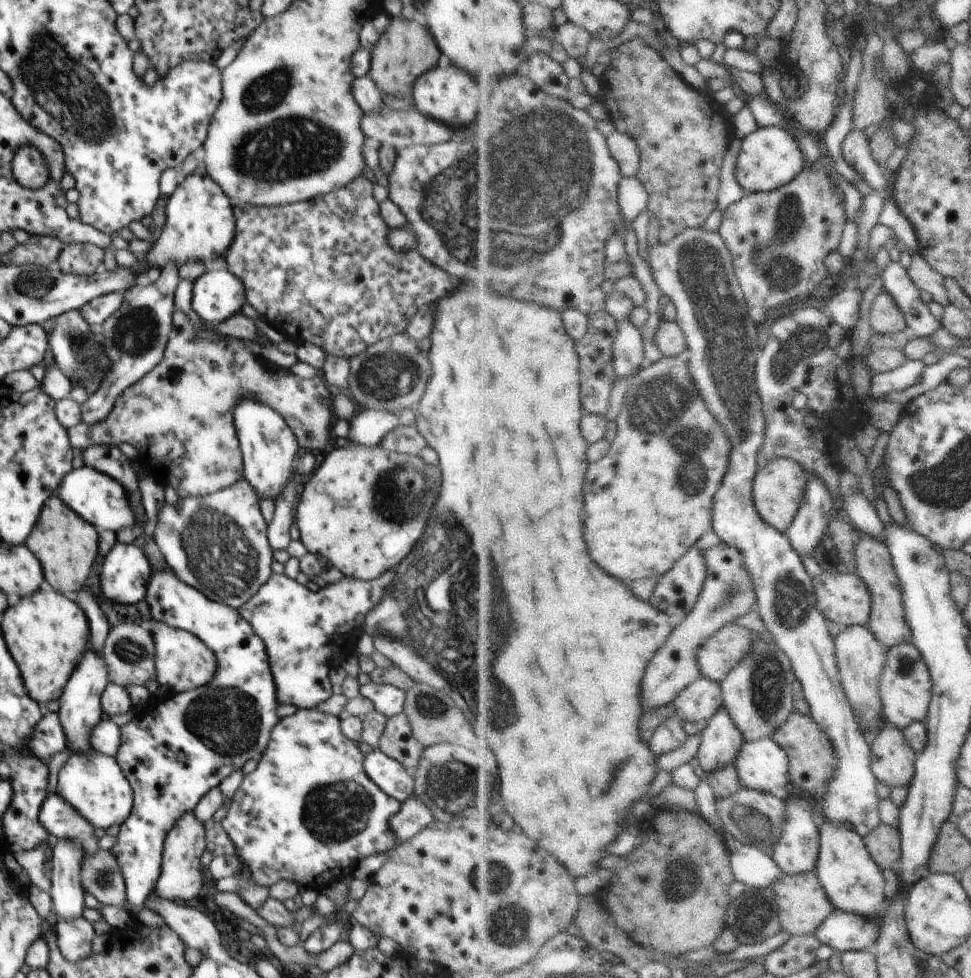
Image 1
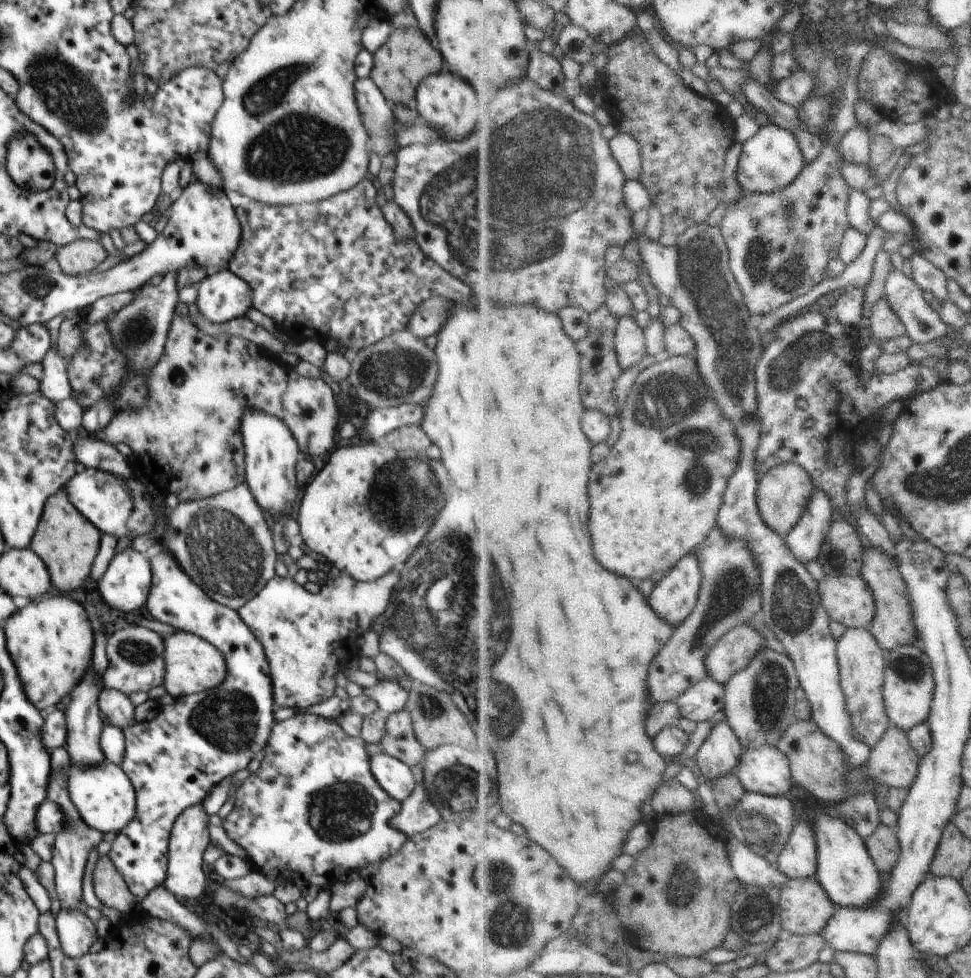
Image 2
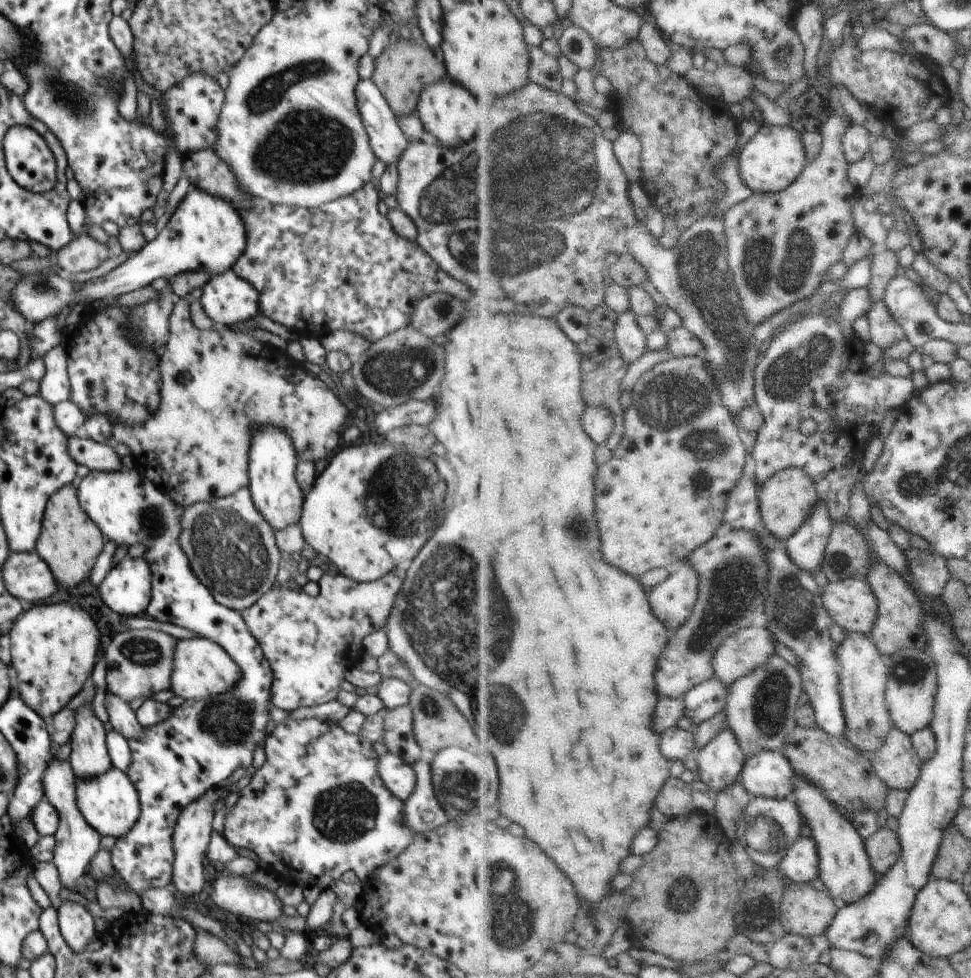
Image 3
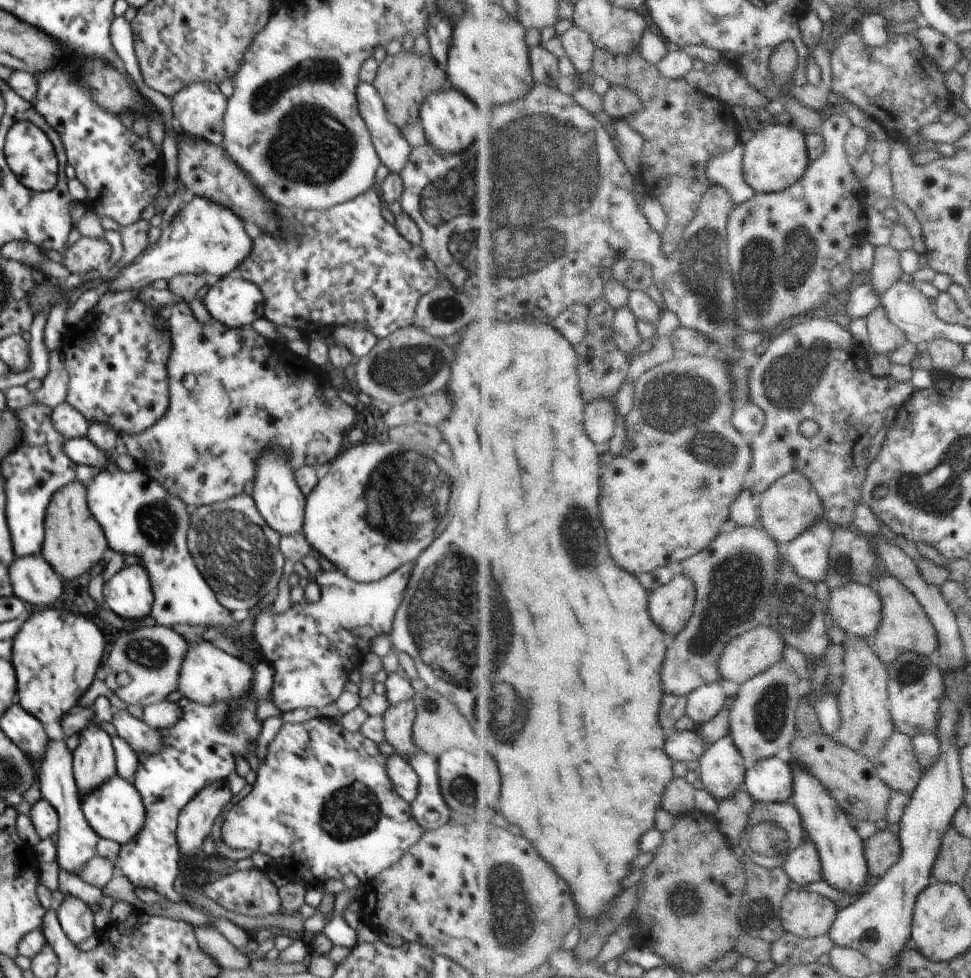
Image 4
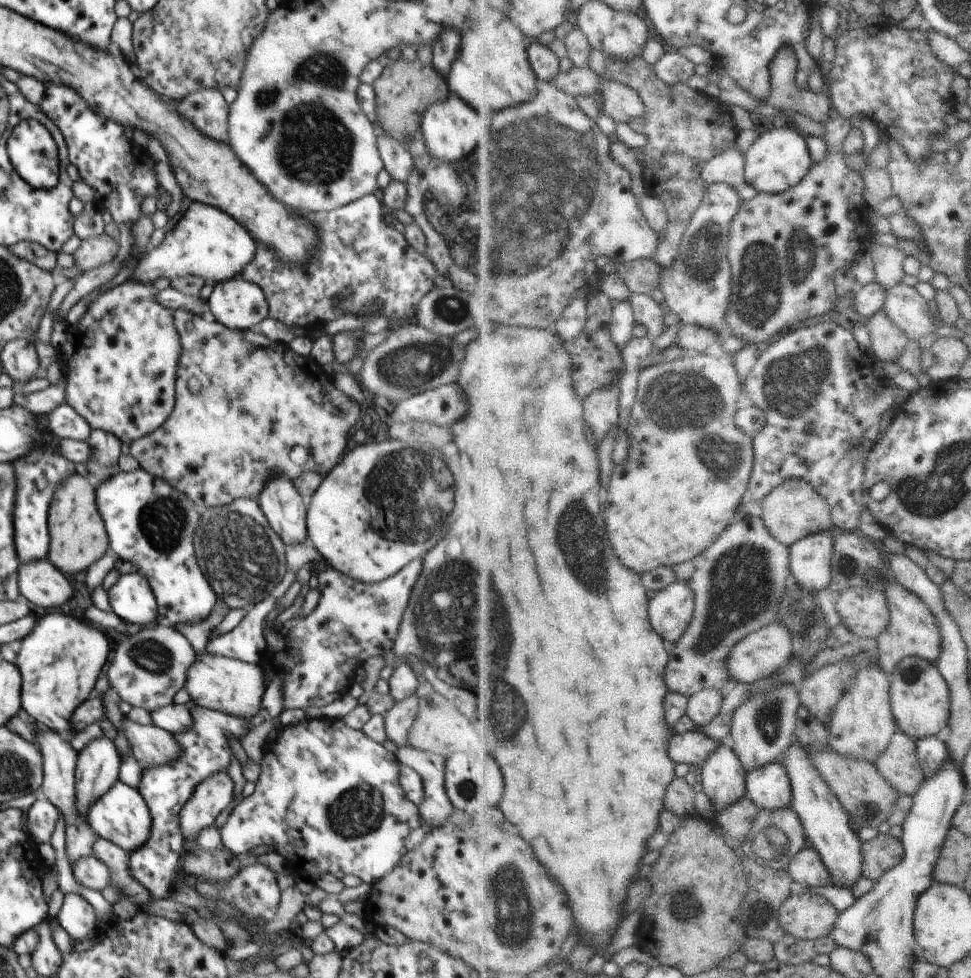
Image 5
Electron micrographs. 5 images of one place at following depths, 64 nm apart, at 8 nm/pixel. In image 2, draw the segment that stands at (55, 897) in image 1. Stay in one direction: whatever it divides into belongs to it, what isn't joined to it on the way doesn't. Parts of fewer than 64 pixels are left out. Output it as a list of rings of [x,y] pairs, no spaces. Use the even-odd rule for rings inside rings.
[[[66,767],[58,770],[58,772],[51,772],[48,784],[48,799],[56,802],[66,816],[66,828],[56,835],[56,841],[51,850],[51,864],[54,868],[54,884],[56,886],[56,896],[58,896],[58,902],[60,902],[60,910],[85,912],[87,906],[82,896],[82,885],[86,862],[88,862],[90,852],[98,847],[104,836],[102,832],[90,828],[84,823],[78,810],[76,810],[76,806],[73,806],[70,796],[68,796],[68,790],[66,790]]]

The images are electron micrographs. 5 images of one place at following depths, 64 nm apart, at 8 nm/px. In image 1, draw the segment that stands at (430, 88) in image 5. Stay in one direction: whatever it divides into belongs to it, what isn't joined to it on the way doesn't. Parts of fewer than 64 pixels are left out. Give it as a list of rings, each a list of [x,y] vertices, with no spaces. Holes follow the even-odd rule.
[[[400,15],[392,18],[390,26],[381,34],[380,40],[374,44],[370,56],[369,78],[382,93],[398,97],[405,97],[406,94],[412,93],[416,78],[444,61],[426,24],[418,17],[408,20]]]

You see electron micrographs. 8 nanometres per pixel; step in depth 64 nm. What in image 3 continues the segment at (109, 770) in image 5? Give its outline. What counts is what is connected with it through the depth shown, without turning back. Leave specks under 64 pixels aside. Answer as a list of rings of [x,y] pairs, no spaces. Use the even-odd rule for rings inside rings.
[[[92,704],[83,705],[74,710],[76,712],[76,724],[70,736],[71,750],[69,762],[75,778],[96,778],[112,768],[110,756],[106,748],[106,730],[104,724],[98,720],[92,709]]]

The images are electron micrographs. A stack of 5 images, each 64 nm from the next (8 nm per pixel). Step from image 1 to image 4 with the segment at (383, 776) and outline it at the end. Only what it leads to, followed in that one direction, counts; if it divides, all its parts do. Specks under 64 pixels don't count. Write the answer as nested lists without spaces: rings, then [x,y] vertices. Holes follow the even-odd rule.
[[[393,754],[387,758],[387,773],[395,791],[411,803],[418,794],[419,778],[416,771],[400,755]]]

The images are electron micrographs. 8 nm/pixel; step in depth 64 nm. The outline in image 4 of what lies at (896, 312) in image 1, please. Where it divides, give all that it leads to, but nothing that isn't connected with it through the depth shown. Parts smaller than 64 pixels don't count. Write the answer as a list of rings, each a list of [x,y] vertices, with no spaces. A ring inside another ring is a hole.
[[[884,305],[868,317],[868,331],[872,347],[880,355],[892,356],[909,341],[904,330],[890,320],[888,309]]]

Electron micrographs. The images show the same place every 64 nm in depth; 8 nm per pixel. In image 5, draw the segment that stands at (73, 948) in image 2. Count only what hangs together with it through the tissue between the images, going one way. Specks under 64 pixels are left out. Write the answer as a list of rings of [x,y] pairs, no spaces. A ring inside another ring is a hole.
[[[66,893],[62,907],[56,914],[57,922],[74,943],[93,936],[97,919],[94,907],[80,893]]]

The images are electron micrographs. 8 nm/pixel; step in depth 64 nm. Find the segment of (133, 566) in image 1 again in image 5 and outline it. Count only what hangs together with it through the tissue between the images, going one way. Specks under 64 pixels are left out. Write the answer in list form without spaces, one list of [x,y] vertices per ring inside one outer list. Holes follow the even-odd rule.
[[[135,569],[122,575],[107,593],[113,612],[130,624],[156,622],[158,605],[148,581]]]

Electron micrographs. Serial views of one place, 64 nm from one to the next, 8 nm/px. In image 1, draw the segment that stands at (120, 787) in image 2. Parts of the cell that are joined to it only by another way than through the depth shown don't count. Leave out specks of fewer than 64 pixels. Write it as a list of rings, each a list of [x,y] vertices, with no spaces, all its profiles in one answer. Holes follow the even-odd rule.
[[[69,752],[68,762],[58,774],[56,792],[94,829],[106,831],[115,825],[120,827],[130,817],[133,808],[133,790],[117,760],[98,752]]]

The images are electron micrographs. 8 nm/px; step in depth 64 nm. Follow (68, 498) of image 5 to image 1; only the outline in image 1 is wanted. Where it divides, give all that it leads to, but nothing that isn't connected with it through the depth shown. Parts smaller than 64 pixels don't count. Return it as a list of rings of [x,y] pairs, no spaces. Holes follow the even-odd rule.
[[[56,493],[44,502],[38,522],[26,539],[25,545],[40,561],[45,585],[62,594],[81,590],[99,552],[96,528],[74,513],[74,510],[70,510]]]

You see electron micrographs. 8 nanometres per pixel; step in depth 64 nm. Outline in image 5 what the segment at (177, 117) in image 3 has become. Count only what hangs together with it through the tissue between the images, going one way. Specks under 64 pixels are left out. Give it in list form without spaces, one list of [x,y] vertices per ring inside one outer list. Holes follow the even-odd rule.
[[[202,88],[198,91],[188,94],[179,103],[176,104],[178,112],[187,118],[187,121],[192,121],[194,126],[207,137],[213,138],[215,141],[229,144],[228,136],[228,117],[229,105],[218,89]]]

